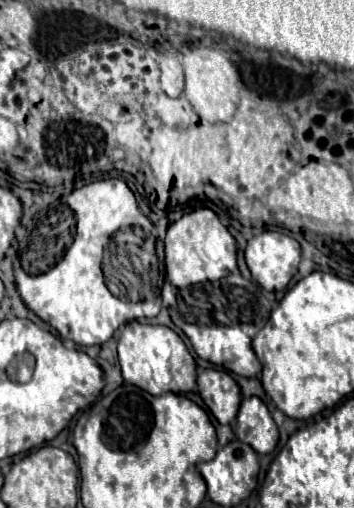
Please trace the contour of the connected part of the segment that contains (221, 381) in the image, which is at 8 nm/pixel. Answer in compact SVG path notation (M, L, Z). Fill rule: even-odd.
M204 369L198 375L198 393L220 425L228 425L240 407L242 395L236 381L222 369Z

